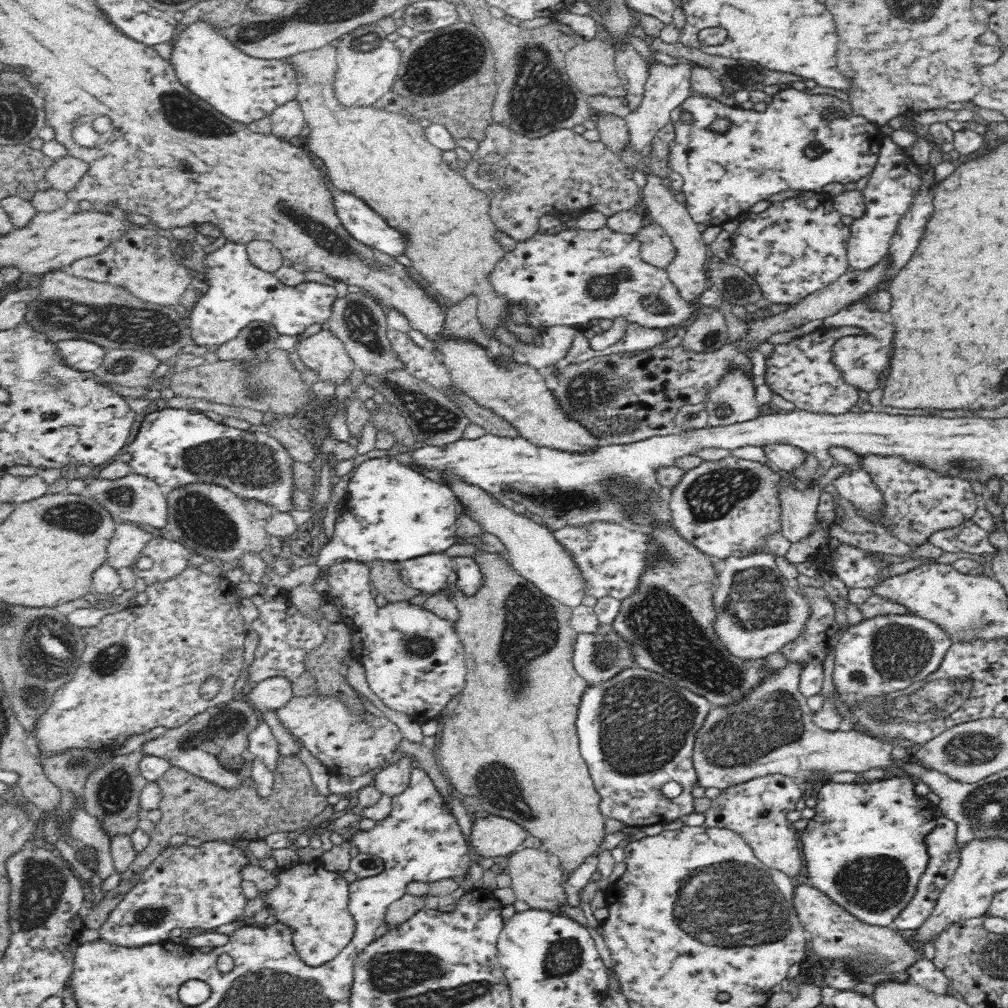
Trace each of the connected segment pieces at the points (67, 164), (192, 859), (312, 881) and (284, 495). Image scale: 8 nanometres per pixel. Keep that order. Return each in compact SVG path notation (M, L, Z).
M65 156L59 158L48 170L46 178L51 183L53 192L68 193L88 172L89 164L80 158Z
M224 839L203 842L201 846L190 846L187 843L171 848L169 845L138 876L139 881L120 904L110 913L106 922L98 929L99 936L112 944L136 947L160 943L170 939L170 930L174 928L202 928L214 930L222 924L230 924L247 916L251 910L248 900L242 891L243 878L240 871L246 865L253 863L247 856L247 851L240 850L234 844L228 844Z
M320 859L311 863L299 861L291 869L280 874L280 884L272 889L264 898L263 906L270 915L277 918L277 922L287 924L293 930L293 945L296 952L307 966L316 968L326 964L352 940L356 925L354 917L348 911L349 883L340 876L339 872L324 869Z
M165 408L148 413L141 422L134 440L126 446L126 452L132 456L127 462L134 473L145 476L158 483L166 493L176 488L192 484L208 484L226 488L242 500L258 500L280 512L294 510L294 457L287 451L280 439L272 436L267 430L240 430L226 424L211 420L203 413L186 409Z

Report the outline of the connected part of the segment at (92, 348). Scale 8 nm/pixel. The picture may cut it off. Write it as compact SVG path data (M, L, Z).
M86 340L58 341L56 348L70 368L84 372L95 371L107 354L106 349Z

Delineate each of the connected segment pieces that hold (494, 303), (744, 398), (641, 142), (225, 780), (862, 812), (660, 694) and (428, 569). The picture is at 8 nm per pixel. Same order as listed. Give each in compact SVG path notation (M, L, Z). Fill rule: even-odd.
M333 42L314 50L296 52L296 54L292 54L292 56L286 58L286 63L290 63L292 69L294 69L294 73L296 73L296 83L298 83L294 100L300 105L305 118L305 134L298 144L302 145L308 153L316 154L316 156L326 164L328 183L330 186L334 186L333 189L335 191L352 194L360 198L368 207L372 208L380 217L384 218L391 228L396 228L396 230L400 230L400 232L404 232L404 234L410 234L410 236L408 236L408 238L410 238L410 240L408 240L408 252L406 252L405 255L408 256L408 258L412 258L412 268L416 268L416 270L420 272L422 280L426 280L428 286L432 286L442 298L445 298L447 302L454 303L458 302L458 300L462 300L462 298L468 296L468 294L475 294L478 297L480 306L478 309L480 322L483 322L485 328L492 330L493 327L498 324L500 314L502 314L506 308L512 309L512 305L510 302L500 297L498 293L494 292L490 281L488 281L489 275L494 271L496 264L503 258L505 252L502 245L495 238L496 227L490 215L491 199L489 194L484 193L482 190L476 190L476 187L471 184L461 171L456 172L456 170L452 170L452 168L450 168L450 163L447 164L442 160L443 150L433 146L426 140L424 126L420 126L420 124L418 124L418 119L408 116L406 111L386 112L382 108L376 108L376 106L372 104L364 104L364 106L361 104L350 104L350 106L348 106L340 102L335 93L335 86L333 86L336 71L338 70L336 55L337 45Z
M732 369L707 394L707 425L730 426L756 418L759 403L755 396L755 385L748 375L740 369Z
M650 61L642 102L634 112L624 118L630 131L630 144L634 150L641 152L648 147L656 133L671 121L671 112L691 96L691 74L690 65L684 61L680 61L676 65Z
M243 694L230 704L220 704L196 714L183 726L167 729L140 749L146 755L164 758L171 766L180 767L220 788L234 790L252 776L254 756L250 753L249 732L260 722L260 715Z
M901 773L895 775L893 778L880 779L877 781L864 781L863 783L834 783L833 781L822 785L815 796L815 801L812 805L815 808L816 815L808 821L807 827L802 830L800 839L803 842L802 853L805 863L804 872L808 876L808 884L816 887L818 890L827 894L834 902L843 906L850 914L854 914L866 924L874 924L876 926L891 926L892 921L904 910L904 907L914 896L920 877L924 874L928 866L930 855L928 854L928 847L925 836L928 836L934 827L936 827L936 806L931 806L930 802L923 800L922 797L916 795L914 786L917 781L909 774Z
M626 666L624 670L620 670L619 674L616 674L616 677L603 680L603 682L597 683L593 686L588 686L582 696L582 700L580 700L580 708L578 708L578 722L576 722L576 726L578 726L578 736L580 736L580 750L582 750L582 758L586 760L586 764L588 764L588 768L590 768L590 774L592 774L592 780L594 780L596 790L601 796L599 805L604 818L616 819L629 827L642 828L652 824L664 825L666 823L676 821L677 819L682 820L682 818L695 813L692 790L694 790L696 786L699 786L699 780L693 763L694 746L696 742L696 734L698 734L698 731L703 727L703 724L706 722L706 718L708 717L708 714L710 714L712 708L713 706L707 698L698 696L698 694L694 694L694 692L690 692L690 690L686 692L686 696L682 696L682 694L680 694L680 688L678 688L674 682L670 682L668 678L664 678L664 676L660 676L660 674L638 666ZM670 780L678 782L678 784L680 784L683 788L681 794L675 798L667 798L662 793L662 786L664 786L666 782L670 782Z
M445 553L424 554L410 560L396 561L401 579L425 594L434 594L448 582L452 572L451 557Z

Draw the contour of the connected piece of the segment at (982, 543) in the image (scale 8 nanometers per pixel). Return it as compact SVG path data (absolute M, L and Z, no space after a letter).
M972 519L964 520L953 528L942 528L928 536L933 545L946 552L966 552L972 554L991 554L996 552L989 541L989 532L977 526Z

